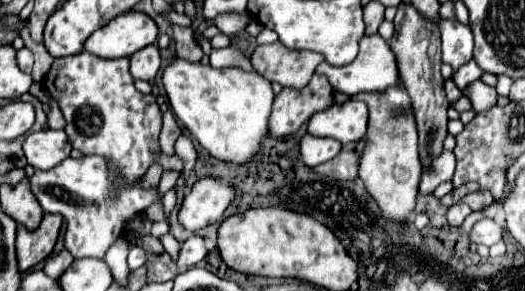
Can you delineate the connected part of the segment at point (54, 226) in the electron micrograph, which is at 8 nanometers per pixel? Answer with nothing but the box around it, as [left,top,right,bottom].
[16,214,62,272]

